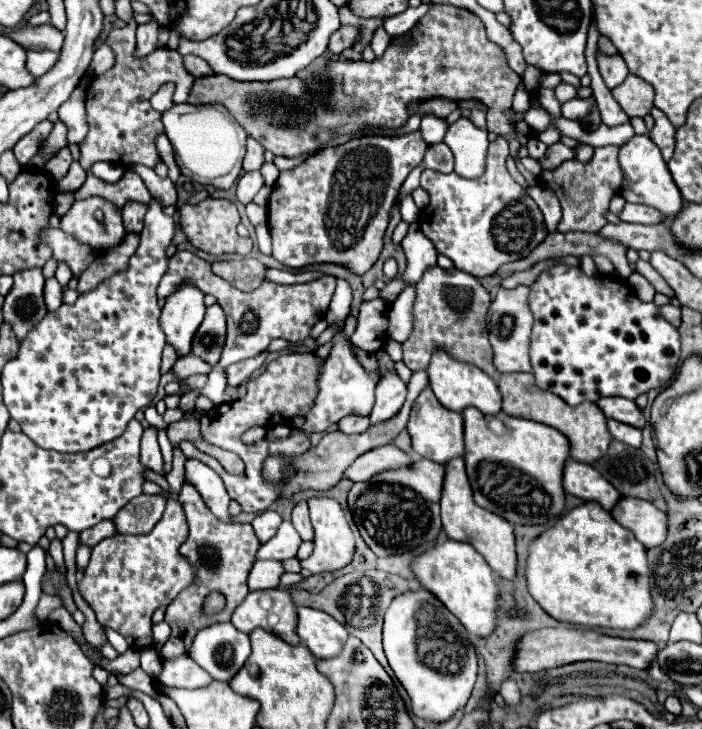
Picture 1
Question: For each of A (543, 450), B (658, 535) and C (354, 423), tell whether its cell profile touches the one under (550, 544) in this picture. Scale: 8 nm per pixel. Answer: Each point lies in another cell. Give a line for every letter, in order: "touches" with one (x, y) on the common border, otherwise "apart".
A: touches (555, 520)
B: touches (627, 529)
C: apart

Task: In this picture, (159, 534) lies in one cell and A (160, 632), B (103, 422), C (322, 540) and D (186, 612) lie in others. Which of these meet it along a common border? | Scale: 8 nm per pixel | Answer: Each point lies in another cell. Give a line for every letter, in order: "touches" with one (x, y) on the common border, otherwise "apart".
A: touches (152, 634)
B: apart
C: apart
D: touches (180, 548)

